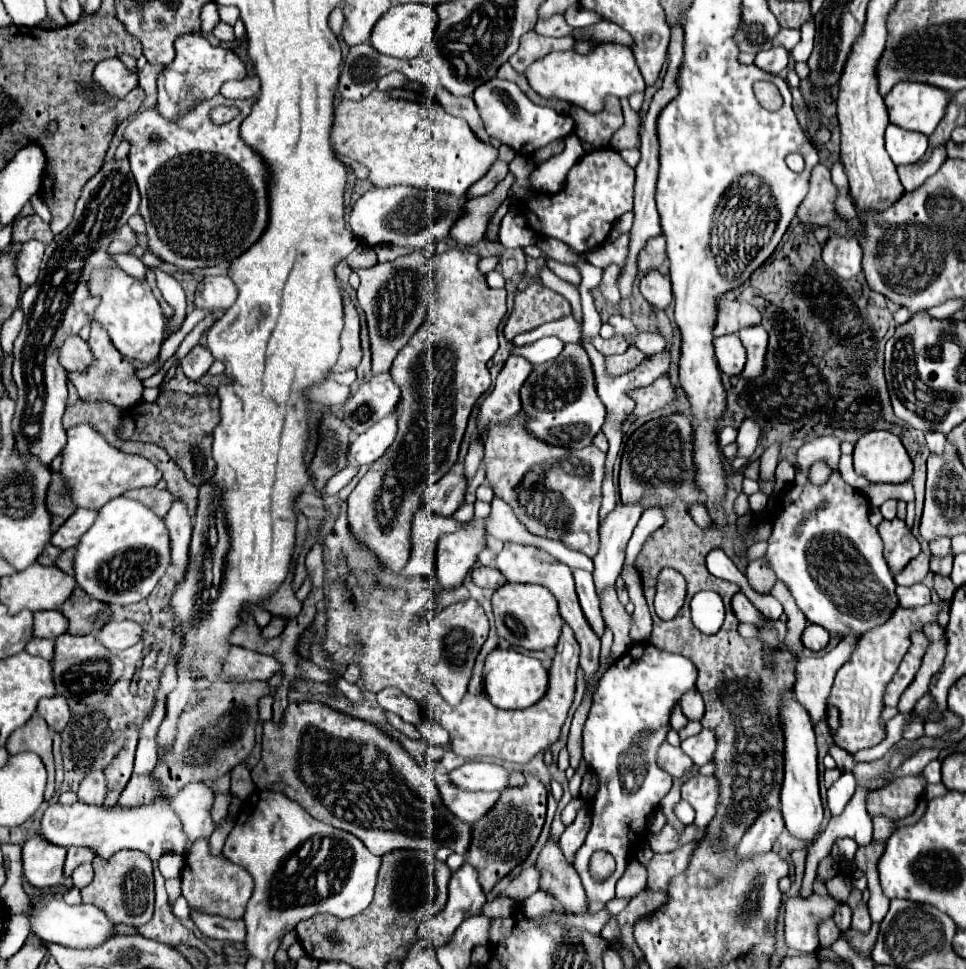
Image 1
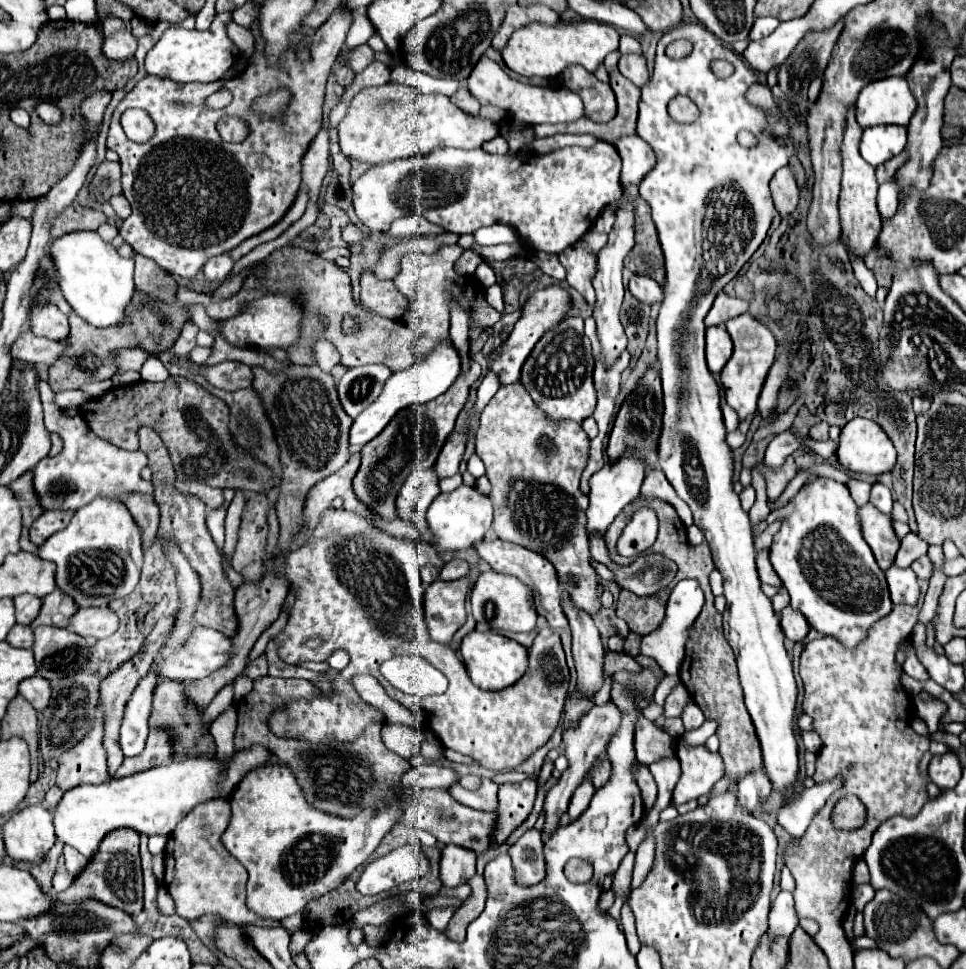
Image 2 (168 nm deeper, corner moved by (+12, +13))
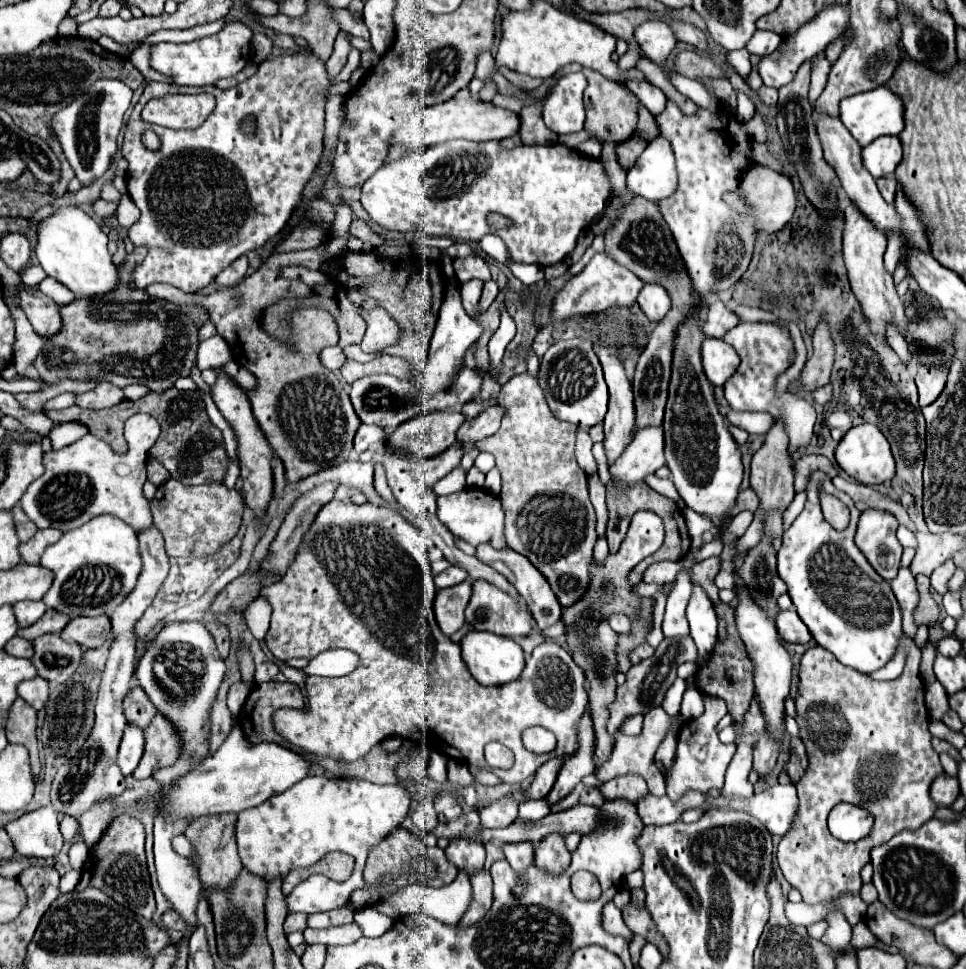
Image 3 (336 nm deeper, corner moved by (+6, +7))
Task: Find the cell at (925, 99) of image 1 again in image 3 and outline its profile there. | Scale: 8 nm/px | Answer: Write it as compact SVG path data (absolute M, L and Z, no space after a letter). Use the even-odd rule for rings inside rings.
M878 87L866 93L858 93L840 101L840 121L852 133L852 137L866 147L874 139L882 135L898 135L904 129L904 105L898 95L894 95L886 87Z

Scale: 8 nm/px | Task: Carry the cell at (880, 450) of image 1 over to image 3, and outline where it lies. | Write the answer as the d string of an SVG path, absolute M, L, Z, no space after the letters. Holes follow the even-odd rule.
M864 423L860 427L852 427L844 437L842 441L838 443L836 451L834 451L834 457L836 457L836 463L854 479L858 479L860 483L864 485L880 485L880 483L886 483L894 477L894 457L890 453L890 445L886 441L886 437L882 435L882 431L876 427L876 425L870 425L870 423Z

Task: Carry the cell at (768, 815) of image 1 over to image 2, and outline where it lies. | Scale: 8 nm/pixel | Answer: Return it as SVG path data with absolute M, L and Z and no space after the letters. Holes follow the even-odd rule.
M754 771L740 779L738 783L738 805L746 809L748 813L758 813L764 805L764 801L770 797L772 785L764 771Z

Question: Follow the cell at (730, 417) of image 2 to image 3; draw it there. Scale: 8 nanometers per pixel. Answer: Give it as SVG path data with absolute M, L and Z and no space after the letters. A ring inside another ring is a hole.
M728 411L728 421L732 425L742 427L748 433L768 433L770 427L776 423L776 419L770 413L742 413L742 411Z

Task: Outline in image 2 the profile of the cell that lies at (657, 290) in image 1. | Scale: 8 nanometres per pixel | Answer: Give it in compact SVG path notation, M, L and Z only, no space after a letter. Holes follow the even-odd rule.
M632 275L630 279L630 293L642 303L660 303L662 301L662 287L648 275Z

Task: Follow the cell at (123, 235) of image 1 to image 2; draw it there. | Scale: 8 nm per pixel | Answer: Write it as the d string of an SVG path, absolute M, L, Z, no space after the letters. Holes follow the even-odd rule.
M72 205L58 217L58 221L54 221L52 237L58 239L70 231L96 231L102 223L106 223L106 215L102 211Z

